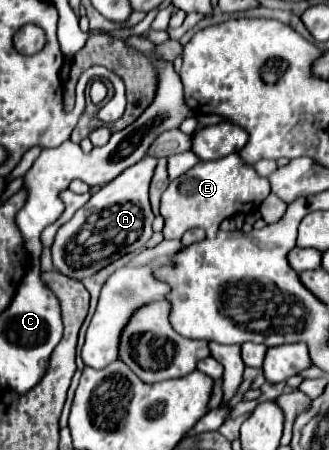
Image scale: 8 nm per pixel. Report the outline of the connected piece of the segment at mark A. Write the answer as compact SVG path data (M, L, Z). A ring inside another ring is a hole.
M144 156L144 160L126 168L124 174L116 176L112 182L100 188L84 208L80 208L70 222L66 222L52 244L52 260L58 272L82 280L96 274L104 266L122 258L124 254L136 252L146 246L152 238L154 212L150 208L148 192L152 172L156 170L158 160Z

